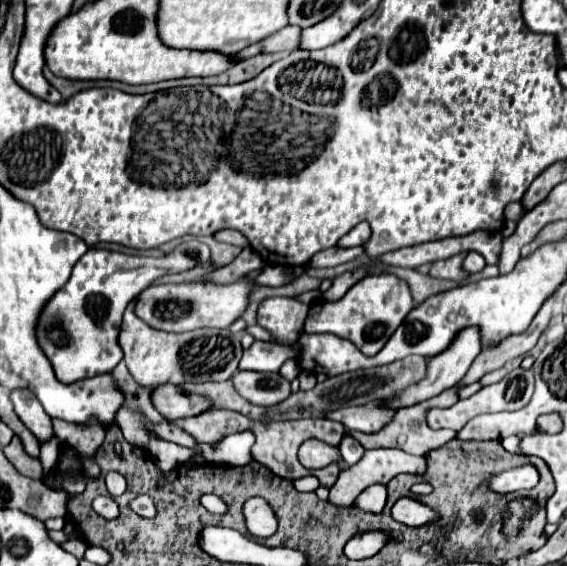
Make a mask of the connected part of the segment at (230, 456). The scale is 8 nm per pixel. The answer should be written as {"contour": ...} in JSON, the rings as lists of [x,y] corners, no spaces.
{"contour":[[[234,433],[234,435],[226,437],[218,449],[202,445],[200,451],[202,451],[204,459],[212,465],[236,467],[236,465],[246,465],[252,461],[252,457],[250,457],[252,443],[254,443],[252,433]]]}

